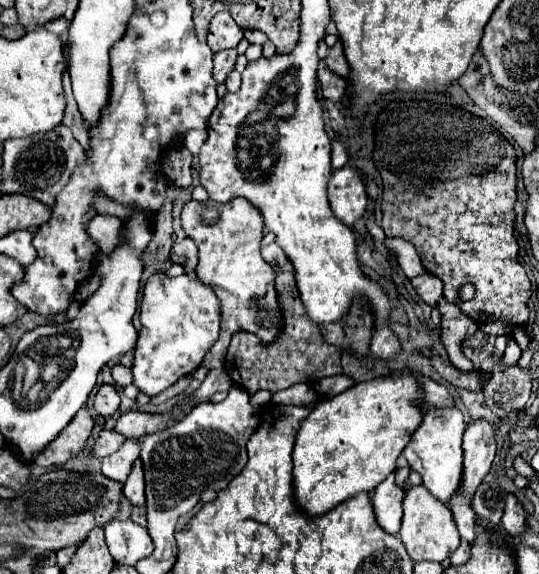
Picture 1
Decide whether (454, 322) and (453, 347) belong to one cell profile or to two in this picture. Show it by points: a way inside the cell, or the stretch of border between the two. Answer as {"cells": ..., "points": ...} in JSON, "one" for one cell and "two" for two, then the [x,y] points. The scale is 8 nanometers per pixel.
{"cells":"one","points":[[450,335]]}

